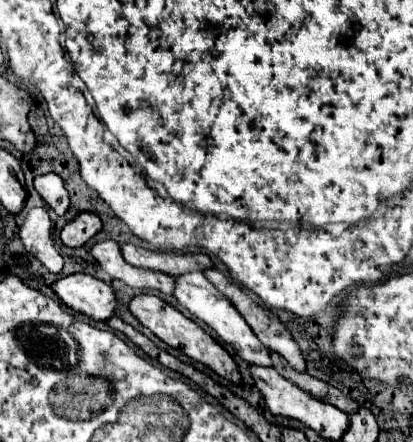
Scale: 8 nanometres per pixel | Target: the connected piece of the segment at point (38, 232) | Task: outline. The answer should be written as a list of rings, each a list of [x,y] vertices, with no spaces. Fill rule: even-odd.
[[[34,207],[24,225],[20,227],[20,239],[26,247],[26,251],[36,257],[50,273],[60,273],[62,271],[62,257],[52,245],[50,237],[50,217],[48,211],[42,207]]]

